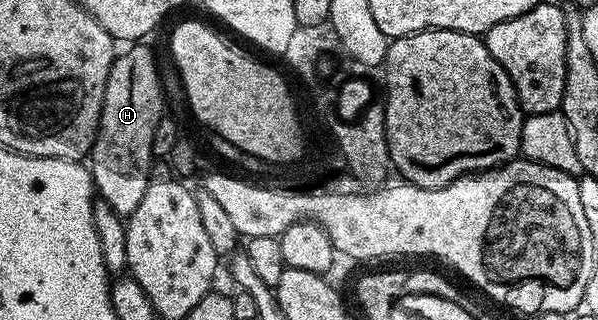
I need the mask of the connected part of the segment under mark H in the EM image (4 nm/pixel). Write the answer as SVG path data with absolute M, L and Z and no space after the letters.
M133 44L126 50L129 50L126 54L118 53L113 59L105 85L97 138L87 162L96 197L120 216L135 212L139 200L143 200L143 192L147 192L151 181L149 165L155 162L151 140L163 117L161 82L157 79L157 62L152 52L145 44Z

